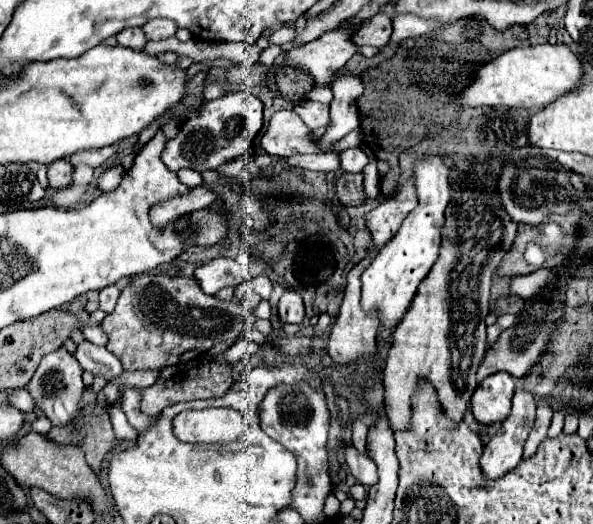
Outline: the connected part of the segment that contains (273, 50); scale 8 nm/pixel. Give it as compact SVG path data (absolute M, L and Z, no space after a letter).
M270 45L262 51L259 60L265 65L272 65L280 53L282 53L282 47L280 45Z

